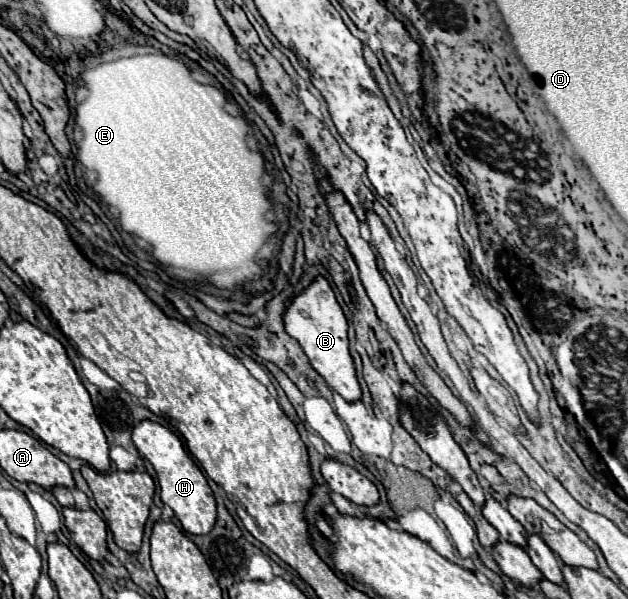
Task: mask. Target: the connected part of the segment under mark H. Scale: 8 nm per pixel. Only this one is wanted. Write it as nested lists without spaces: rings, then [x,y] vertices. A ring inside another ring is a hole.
[[[143,420],[133,430],[133,442],[135,442],[139,454],[145,456],[153,464],[153,468],[157,472],[157,482],[161,488],[161,492],[159,492],[161,500],[165,506],[173,508],[183,530],[189,534],[209,534],[217,520],[217,504],[215,504],[213,492],[207,484],[207,478],[203,476],[199,466],[193,462],[193,458],[187,454],[181,438],[163,424]]]

